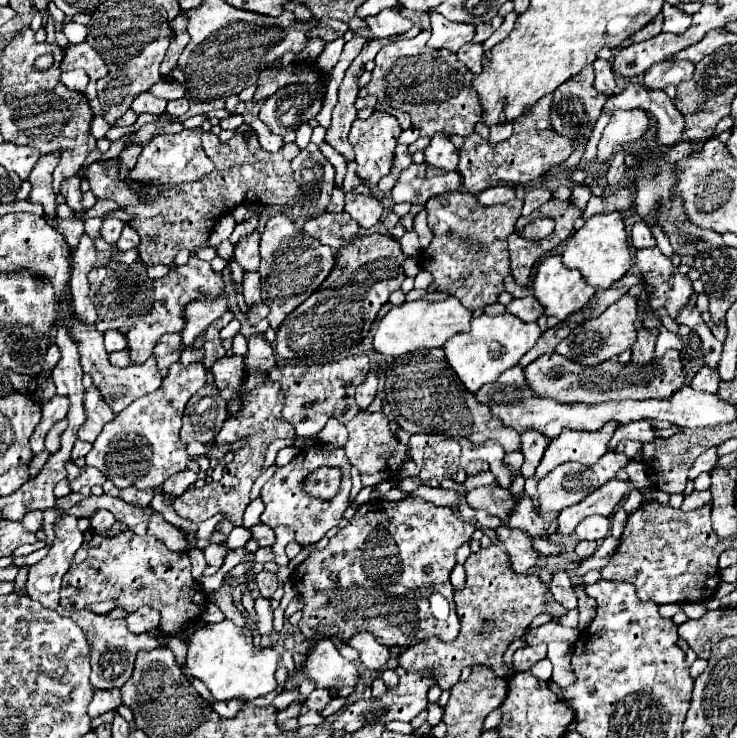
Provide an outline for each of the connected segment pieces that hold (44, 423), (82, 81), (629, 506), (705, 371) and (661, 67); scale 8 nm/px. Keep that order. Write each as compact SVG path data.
M55 396L55 398L51 398L49 402L43 404L43 418L37 424L37 428L35 428L35 432L33 432L31 440L29 440L29 446L31 446L33 454L39 454L45 448L43 446L43 440L45 440L47 432L51 430L51 426L55 422L59 422L61 418L65 418L67 408L69 408L69 404L67 404L65 396Z
M75 70L75 72L63 72L59 80L63 84L67 84L69 90L75 90L75 92L81 92L81 94L85 92L87 82L89 82L89 78L83 72L79 72L79 70Z
M633 489L626 497L626 503L624 503L623 508L627 514L630 515L636 511L643 502L644 498L642 494L638 490Z
M703 366L703 368L695 374L695 378L691 380L689 386L695 388L695 390L703 390L703 392L717 392L717 390L719 390L719 382L721 382L719 374L717 374L713 368Z
M673 60L663 64L653 64L647 74L643 74L643 84L653 90L663 90L669 84L681 84L693 76L695 64L687 60Z

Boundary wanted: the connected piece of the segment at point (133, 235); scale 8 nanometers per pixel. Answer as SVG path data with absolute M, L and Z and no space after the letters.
M125 224L123 232L121 232L121 238L117 240L117 248L125 252L125 250L131 250L135 246L139 246L139 234L129 224Z

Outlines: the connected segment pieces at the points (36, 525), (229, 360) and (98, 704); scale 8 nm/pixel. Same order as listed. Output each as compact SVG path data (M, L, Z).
M31 512L25 516L23 520L23 526L29 530L29 532L39 532L43 528L43 512Z
M225 356L225 358L217 360L215 366L211 368L211 372L213 372L213 378L219 388L231 388L231 390L239 392L239 388L243 386L245 364L243 364L243 358L239 358L239 356Z
M95 690L95 696L89 704L89 716L95 718L95 716L101 716L105 712L111 712L111 710L117 710L119 706L123 704L121 700L121 690L107 690L107 692L99 692Z

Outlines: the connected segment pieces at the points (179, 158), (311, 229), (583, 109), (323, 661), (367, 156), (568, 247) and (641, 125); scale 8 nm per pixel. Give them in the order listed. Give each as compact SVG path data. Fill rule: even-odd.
M201 128L183 130L181 134L159 134L155 136L143 150L137 160L137 166L129 172L129 176L143 186L179 186L185 182L201 180L205 174L213 170L209 156L201 148Z
M345 212L341 214L323 214L315 220L307 220L303 224L303 230L317 238L321 244L333 248L335 252L353 244L359 232L359 224L355 224L355 220L351 216L347 216Z
M587 66L579 76L573 76L571 80L567 80L565 84L561 84L553 92L551 114L549 114L551 128L557 134L561 134L561 136L565 136L565 138L569 138L573 142L579 142L579 140L591 136L593 126L595 126L595 122L597 122L597 118L599 118L599 114L601 114L607 98L609 98L607 94L599 94L595 90L595 86L593 86L593 68Z
M319 640L319 644L315 644L315 648L307 654L305 672L301 674L297 672L293 678L287 678L285 690L297 690L305 678L313 678L319 688L327 686L355 688L355 684L361 678L361 672L353 662L345 660L339 654L337 646L331 640Z
M375 110L371 114L371 118L367 118L367 120L357 118L353 122L351 132L349 132L349 142L355 148L355 158L357 158L355 162L357 162L357 176L359 178L363 178L363 180L367 180L371 184L377 184L383 176L387 176L391 172L399 134L401 134L401 126L399 126L397 118L387 114L387 112Z
M619 212L593 216L585 222L581 230L577 230L565 244L563 264L567 268L575 268L583 274L587 284L595 288L609 288L613 282L623 278L631 268L631 246L627 240L625 224Z
M641 108L617 110L601 136L597 158L601 162L609 160L617 152L617 148L625 146L631 140L641 138L649 130L649 126L651 126L651 118L645 110Z

